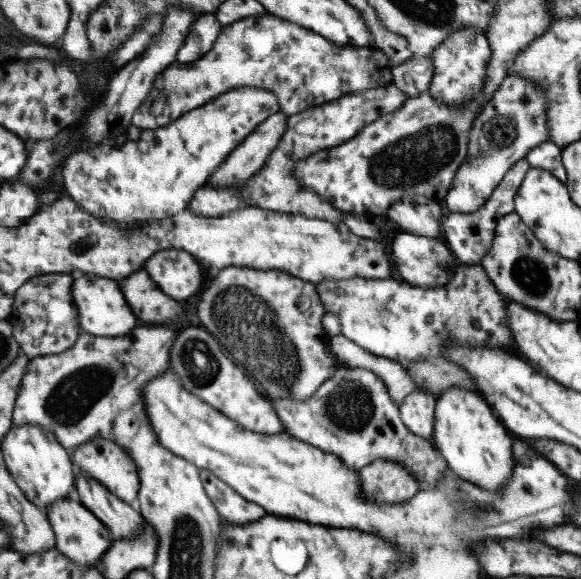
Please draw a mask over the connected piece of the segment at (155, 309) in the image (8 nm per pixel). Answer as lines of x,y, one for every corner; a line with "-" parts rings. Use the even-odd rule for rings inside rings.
138,270
121,278
120,291
136,319
144,323
184,323
186,313
176,301
162,295
146,271

